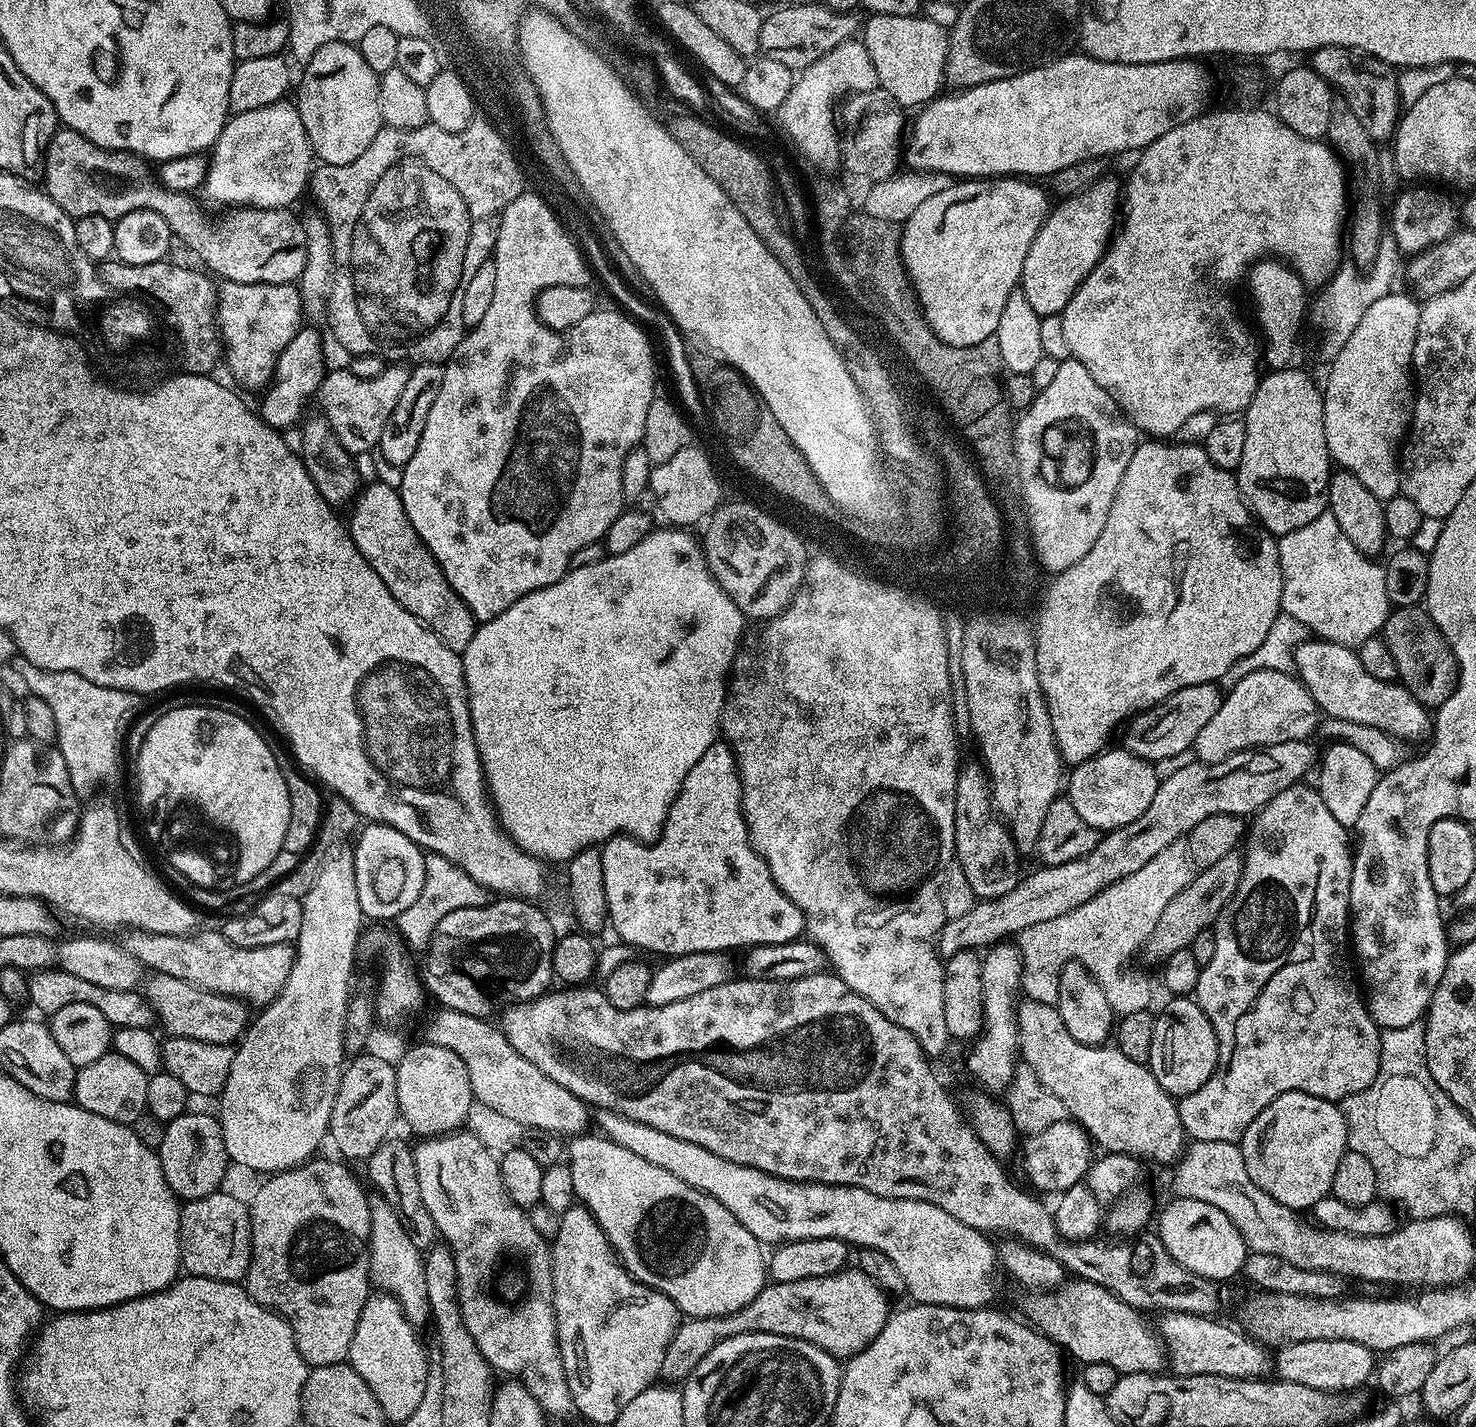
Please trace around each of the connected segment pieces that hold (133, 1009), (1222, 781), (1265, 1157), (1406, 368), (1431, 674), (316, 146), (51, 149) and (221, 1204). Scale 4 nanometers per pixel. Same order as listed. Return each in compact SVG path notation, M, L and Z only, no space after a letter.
M59 966L48 968L44 972L33 972L28 976L28 1000L38 1011L45 1012L45 1017L48 1018L62 1010L62 1006L86 1002L86 1006L95 1006L116 1028L152 1028L157 1023L156 1011L148 1005L139 991L105 990L103 986L93 986L91 982L85 982L74 974L66 974Z
M1291 740L1290 742L1278 742L1265 748L1247 748L1245 752L1234 754L1222 762L1213 764L1192 763L1184 766L1177 773L1159 781L1156 786L1154 798L1150 798L1150 806L1134 818L1126 826L1116 828L1112 832L1101 835L1099 842L1094 846L1090 854L1075 859L1074 862L1063 863L1062 866L1050 866L1044 864L1037 872L1032 872L1017 880L1014 890L997 900L980 900L973 908L965 910L961 916L945 919L938 937L938 952L941 957L947 958L959 952L984 950L999 942L1007 941L1015 937L1024 928L1038 926L1038 922L1050 922L1050 918L1062 918L1062 914L1070 914L1078 906L1090 902L1102 890L1106 890L1114 882L1134 874L1134 870L1142 870L1150 858L1162 854L1162 850L1169 848L1171 844L1183 841L1188 833L1198 826L1198 822L1206 822L1206 818L1215 816L1251 817L1253 814L1265 808L1282 790L1291 788L1293 784L1299 784L1305 779L1308 771L1315 769L1318 764L1318 748L1308 740Z
M1287 1092L1274 1098L1274 1102L1270 1102L1270 1106L1266 1106L1266 1110L1262 1110L1254 1122L1250 1122L1238 1143L1246 1162L1246 1170L1250 1178L1254 1178L1254 1186L1262 1186L1262 1190L1266 1190L1270 1198L1282 1202L1282 1206L1311 1210L1322 1197L1332 1191L1334 1170L1338 1170L1338 1162L1342 1162L1345 1152L1349 1151L1348 1123L1339 1103L1323 1100L1314 1094Z
M1393 290L1373 302L1370 310L1362 314L1354 334L1350 334L1346 346L1330 361L1328 381L1323 381L1324 425L1328 455L1343 471L1354 474L1370 494L1387 501L1401 495L1400 457L1406 433L1412 423L1414 403L1414 376L1412 355L1414 342L1418 338L1418 322L1421 305L1415 295L1407 291Z
M1427 607L1396 608L1389 611L1382 635L1386 646L1390 646L1399 683L1410 690L1410 694L1414 694L1414 698L1418 698L1418 702L1425 708L1440 708L1442 702L1454 694L1460 671L1446 638L1430 618Z
M341 40L326 42L303 65L301 72L304 73L298 76L300 89L294 103L315 159L320 164L334 166L354 162L354 158L360 157L366 146L374 142L384 124L382 110L378 110L378 73L366 66L366 58L362 58L356 44Z
M60 126L57 127L56 132L50 138L48 147L44 150L44 159L42 161L42 173L44 172L44 184L42 183L43 191L47 192L49 198L58 206L62 206L62 210L68 216L79 218L84 215L102 215L103 218L113 222L120 219L121 216L130 214L134 210L154 210L158 214L162 214L162 218L166 218L166 222L170 226L175 239L177 241L185 240L190 247L196 251L197 256L201 262L205 264L203 267L207 269L213 277L221 276L221 281L229 284L290 284L299 281L302 270L306 266L306 246L304 245L304 235L302 234L302 226L300 225L300 216L297 213L292 213L288 208L232 208L225 214L221 220L208 220L208 216L199 208L198 205L192 201L193 197L186 192L175 192L169 188L164 187L159 179L154 175L150 169L149 161L145 160L143 156L135 156L133 152L115 152L114 150L106 150L102 146L94 146L94 142L90 142L86 138L82 138L82 134L78 134L74 130Z
M217 1190L211 1192L206 1198L198 1198L197 1200L187 1201L180 1209L180 1262L183 1271L189 1276L201 1276L202 1278L214 1278L215 1280L230 1280L240 1282L248 1275L248 1264L252 1261L252 1221L250 1219L249 1209L236 1196L231 1196L225 1190Z

